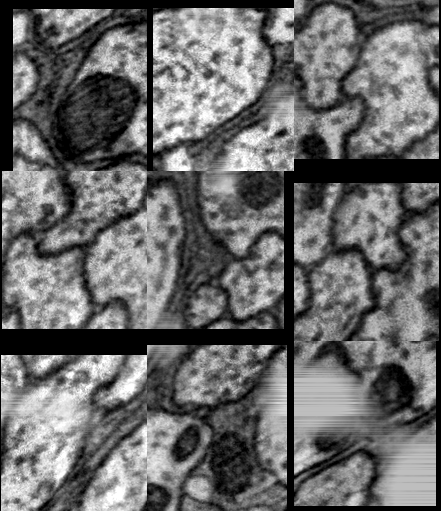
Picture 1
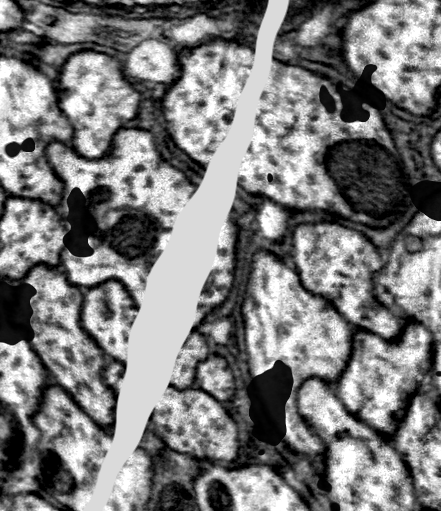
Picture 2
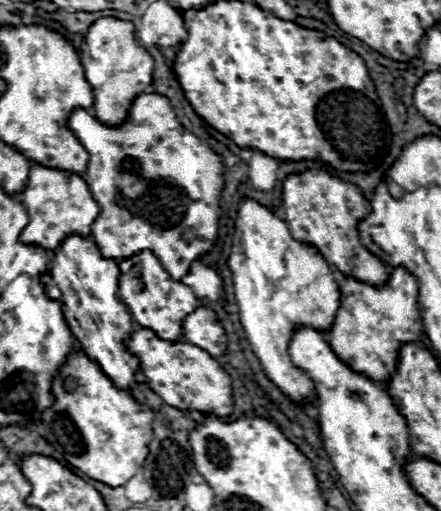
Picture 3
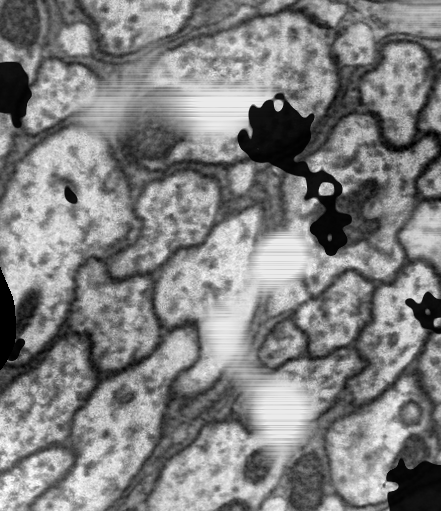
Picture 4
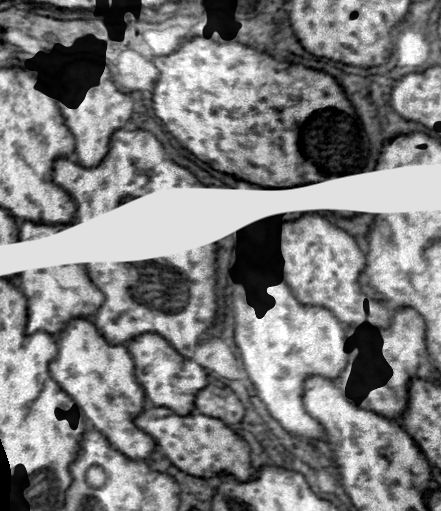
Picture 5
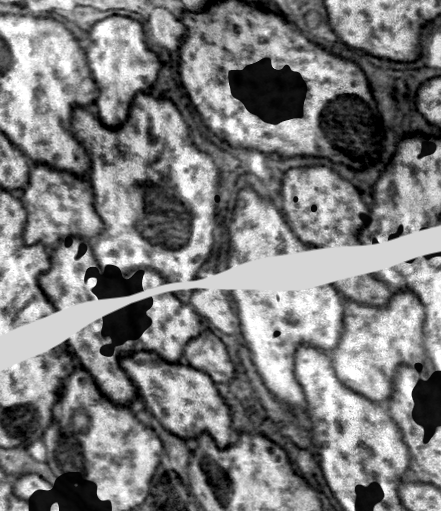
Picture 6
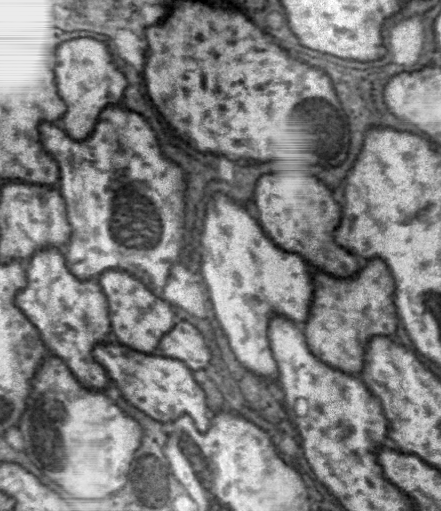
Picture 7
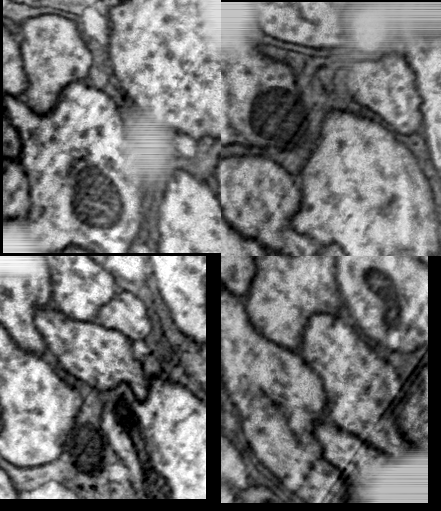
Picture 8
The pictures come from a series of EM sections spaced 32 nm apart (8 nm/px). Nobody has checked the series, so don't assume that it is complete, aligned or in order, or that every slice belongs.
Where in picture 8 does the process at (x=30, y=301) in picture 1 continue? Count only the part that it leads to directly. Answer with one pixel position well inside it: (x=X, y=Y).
(x=287, y=290)

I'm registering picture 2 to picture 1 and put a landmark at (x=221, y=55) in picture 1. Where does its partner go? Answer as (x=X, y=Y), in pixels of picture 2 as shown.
(x=218, y=101)

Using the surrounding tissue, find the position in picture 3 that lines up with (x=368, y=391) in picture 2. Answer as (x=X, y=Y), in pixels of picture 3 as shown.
(x=362, y=344)

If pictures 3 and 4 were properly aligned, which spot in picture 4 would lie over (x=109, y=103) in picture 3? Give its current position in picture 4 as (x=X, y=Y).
(x=399, y=129)

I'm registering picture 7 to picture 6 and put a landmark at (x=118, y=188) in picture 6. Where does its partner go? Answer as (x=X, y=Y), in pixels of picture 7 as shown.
(x=89, y=196)

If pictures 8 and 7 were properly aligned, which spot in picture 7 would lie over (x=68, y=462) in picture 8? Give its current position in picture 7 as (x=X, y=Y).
(x=130, y=492)

